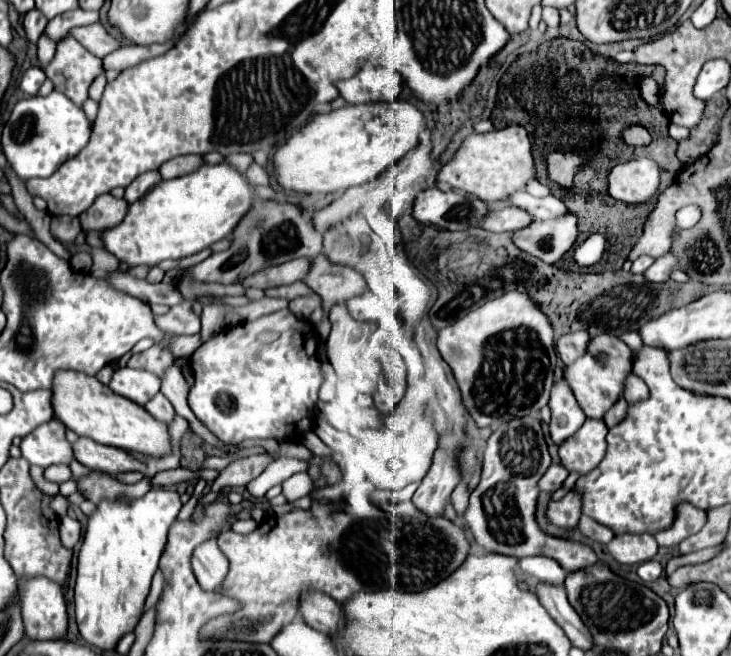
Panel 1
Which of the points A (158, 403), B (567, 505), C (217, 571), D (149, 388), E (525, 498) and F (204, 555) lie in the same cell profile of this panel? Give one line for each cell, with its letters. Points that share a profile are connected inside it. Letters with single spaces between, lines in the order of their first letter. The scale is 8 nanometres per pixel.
A
B
C F
D
E

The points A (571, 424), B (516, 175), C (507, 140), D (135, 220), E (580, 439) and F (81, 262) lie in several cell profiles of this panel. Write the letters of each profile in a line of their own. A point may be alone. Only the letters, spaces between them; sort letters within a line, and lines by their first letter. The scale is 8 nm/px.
A
B C
D
E
F

